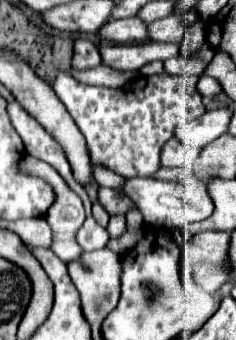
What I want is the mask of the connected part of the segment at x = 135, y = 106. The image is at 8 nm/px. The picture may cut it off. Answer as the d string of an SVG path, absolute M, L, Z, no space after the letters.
M59 73L53 81L53 91L83 133L93 167L103 165L131 179L151 177L161 169L161 149L175 135L179 117L191 121L205 113L195 83L197 77L161 73L153 77L139 75L123 89L111 89L79 83L69 73Z

